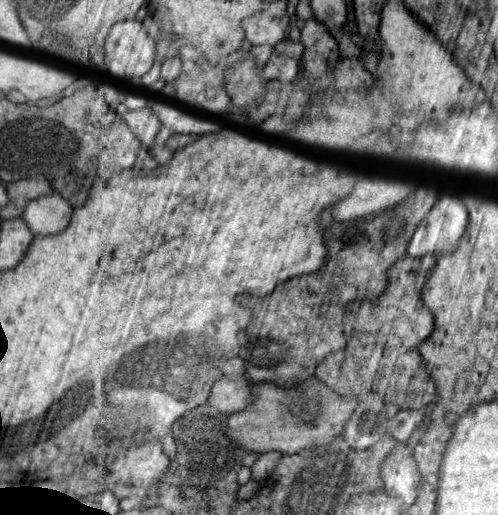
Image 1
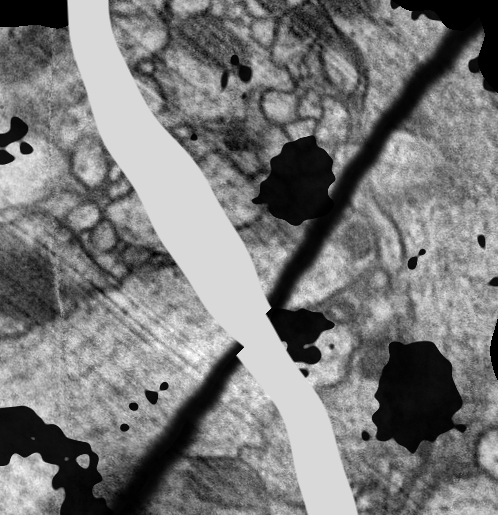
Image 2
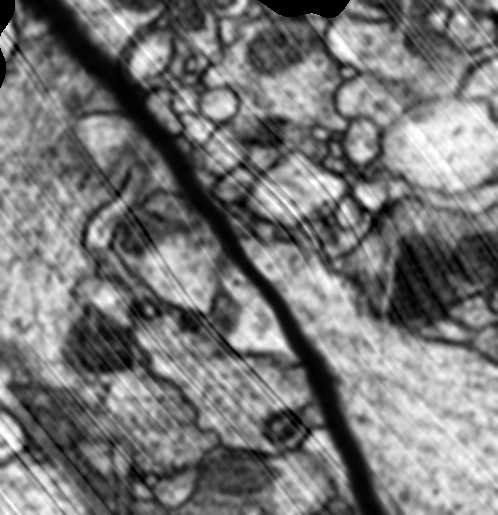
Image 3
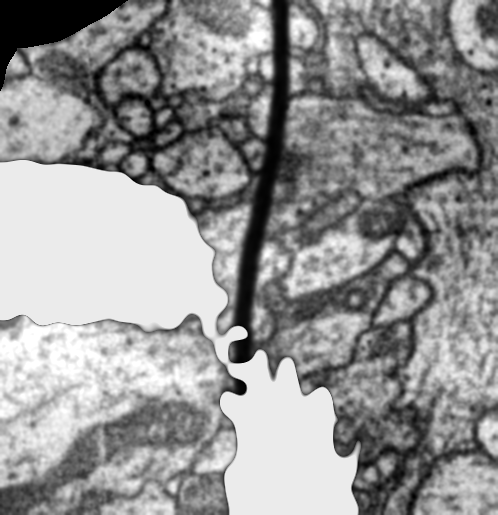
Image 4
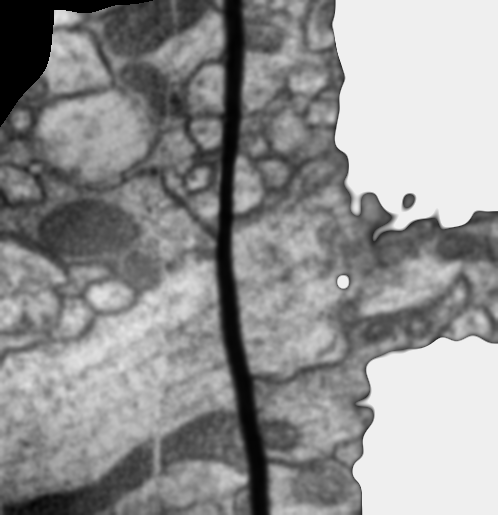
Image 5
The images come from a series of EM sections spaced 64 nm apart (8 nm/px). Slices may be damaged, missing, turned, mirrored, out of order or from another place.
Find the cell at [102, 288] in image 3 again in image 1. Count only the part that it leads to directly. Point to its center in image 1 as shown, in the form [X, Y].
[447, 226]

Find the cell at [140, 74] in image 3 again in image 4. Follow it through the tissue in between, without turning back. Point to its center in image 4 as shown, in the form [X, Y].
[300, 30]

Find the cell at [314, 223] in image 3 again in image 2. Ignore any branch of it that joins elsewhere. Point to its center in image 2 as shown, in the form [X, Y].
[133, 256]

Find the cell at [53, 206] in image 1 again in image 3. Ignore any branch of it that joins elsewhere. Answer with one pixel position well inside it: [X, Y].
[451, 331]

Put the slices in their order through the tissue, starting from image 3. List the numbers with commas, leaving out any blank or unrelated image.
3, 2, 4, 5, 1

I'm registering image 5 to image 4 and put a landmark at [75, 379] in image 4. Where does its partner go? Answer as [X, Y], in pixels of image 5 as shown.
[139, 389]

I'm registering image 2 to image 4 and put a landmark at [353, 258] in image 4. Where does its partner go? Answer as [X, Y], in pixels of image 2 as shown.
[342, 270]

